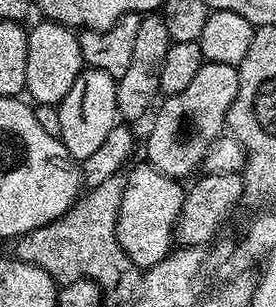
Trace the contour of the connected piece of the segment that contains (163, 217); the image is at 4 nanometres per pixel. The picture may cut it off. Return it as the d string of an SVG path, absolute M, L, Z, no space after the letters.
M140 163L140 167L133 168L131 172L128 170L125 175L127 188L123 191L117 213L117 241L134 261L136 268L146 269L157 265L157 261L161 261L173 250L177 239L175 226L179 224L185 187L180 180L170 179L150 163Z

